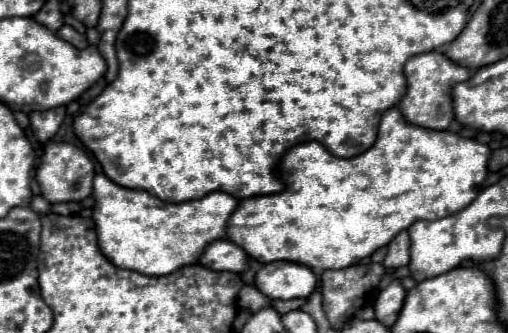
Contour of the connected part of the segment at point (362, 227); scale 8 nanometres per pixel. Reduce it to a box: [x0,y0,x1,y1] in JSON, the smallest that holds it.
[226,108,490,278]

